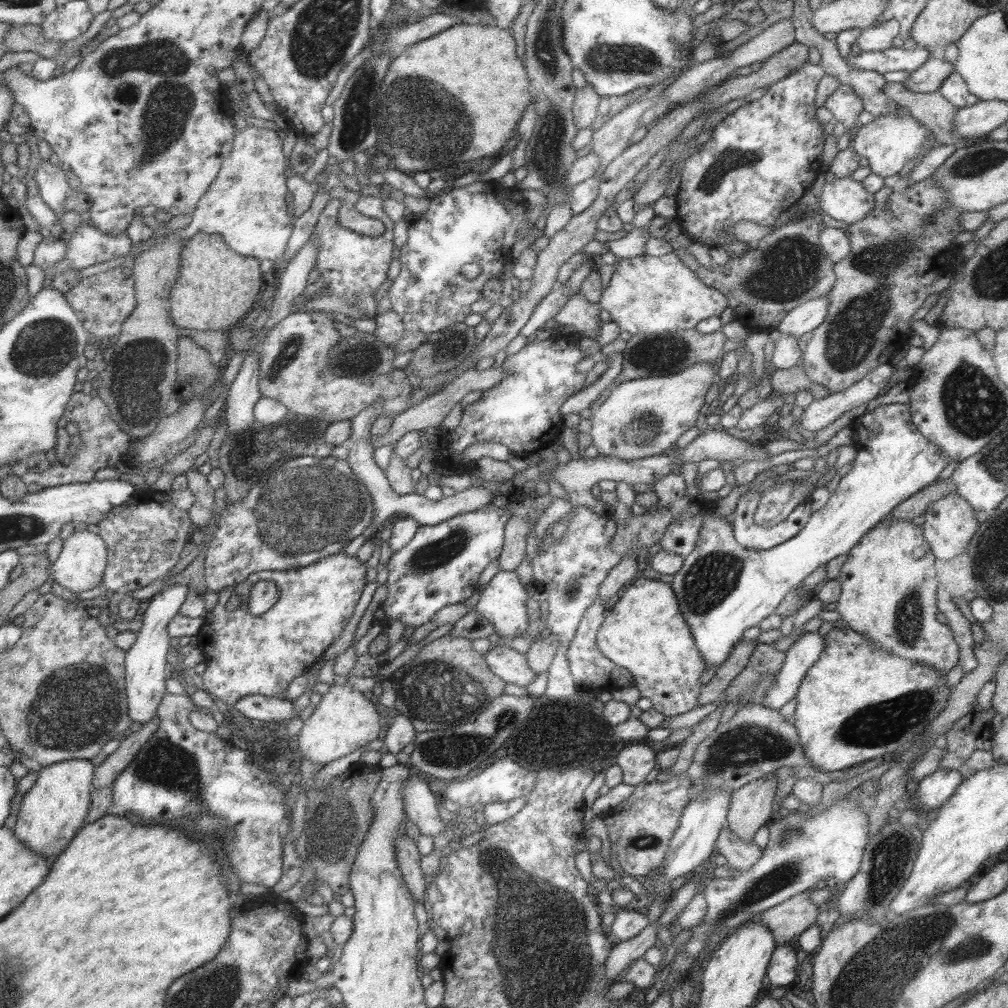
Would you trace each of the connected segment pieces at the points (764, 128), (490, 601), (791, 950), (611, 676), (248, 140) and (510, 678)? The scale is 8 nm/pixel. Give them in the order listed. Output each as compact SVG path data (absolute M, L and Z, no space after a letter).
M805 62L795 72L767 87L761 98L739 106L725 116L714 126L709 140L680 160L674 182L676 188L671 191L677 203L675 224L678 230L682 230L692 242L723 248L727 256L739 256L749 248L749 244L724 237L724 228L740 220L771 226L783 210L796 205L811 184L821 176L821 153L826 138L823 126L816 120L813 100L817 84L824 75L826 73L819 63Z
M499 571L483 588L479 588L479 601L473 610L491 623L499 637L502 636L509 642L512 638L527 632L526 628L531 623L525 608L526 599L527 592L521 586L515 572Z
M794 942L775 947L766 970L767 978L773 986L791 987L797 966L796 952Z
M597 598L585 610L573 638L569 641L567 652L565 652L565 659L569 663L571 677L582 692L589 692L593 688L605 686L605 684L611 684L611 682L613 682L613 688L623 688L625 686L634 686L635 684L633 683L631 674L628 674L627 670L624 670L621 666L612 664L607 658L604 658L597 648L596 634L604 617L605 603L605 601Z
M248 125L241 132L235 130L231 150L223 159L215 179L208 186L205 195L197 202L192 212L191 222L186 227L177 228L176 236L187 240L198 232L220 234L227 247L241 256L278 262L291 234L295 216L288 213L290 206L285 202L287 177L284 175L285 154L281 151L279 131L264 130Z
M507 643L491 646L483 658L488 670L506 684L525 687L537 676L527 666L525 655L513 650Z

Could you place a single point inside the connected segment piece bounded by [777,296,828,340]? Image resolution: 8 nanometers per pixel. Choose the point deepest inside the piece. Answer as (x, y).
(804, 318)

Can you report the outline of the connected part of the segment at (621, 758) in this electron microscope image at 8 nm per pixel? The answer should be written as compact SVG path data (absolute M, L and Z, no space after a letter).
M644 740L639 743L630 742L619 750L615 764L622 770L623 784L635 786L644 780L648 772L657 768L656 753Z

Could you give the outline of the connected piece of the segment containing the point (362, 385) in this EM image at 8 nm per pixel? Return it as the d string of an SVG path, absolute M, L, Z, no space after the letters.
M293 309L287 316L273 323L271 330L267 330L267 334L264 334L263 338L259 335L251 335L249 319L241 320L241 322L230 326L227 334L229 344L232 346L234 353L239 352L240 349L245 349L246 355L247 352L252 352L252 350L258 352L257 384L260 396L279 401L287 407L289 413L315 417L320 421L333 423L350 420L360 410L365 409L367 405L375 401L380 402L381 409L383 409L381 415L393 418L395 415L402 413L410 406L408 404L408 396L412 389L402 370L393 370L386 380L378 381L372 381L362 376L340 377L335 373L335 368L328 361L328 352L331 348L338 345L340 338L333 323L329 313L325 311L298 312Z

